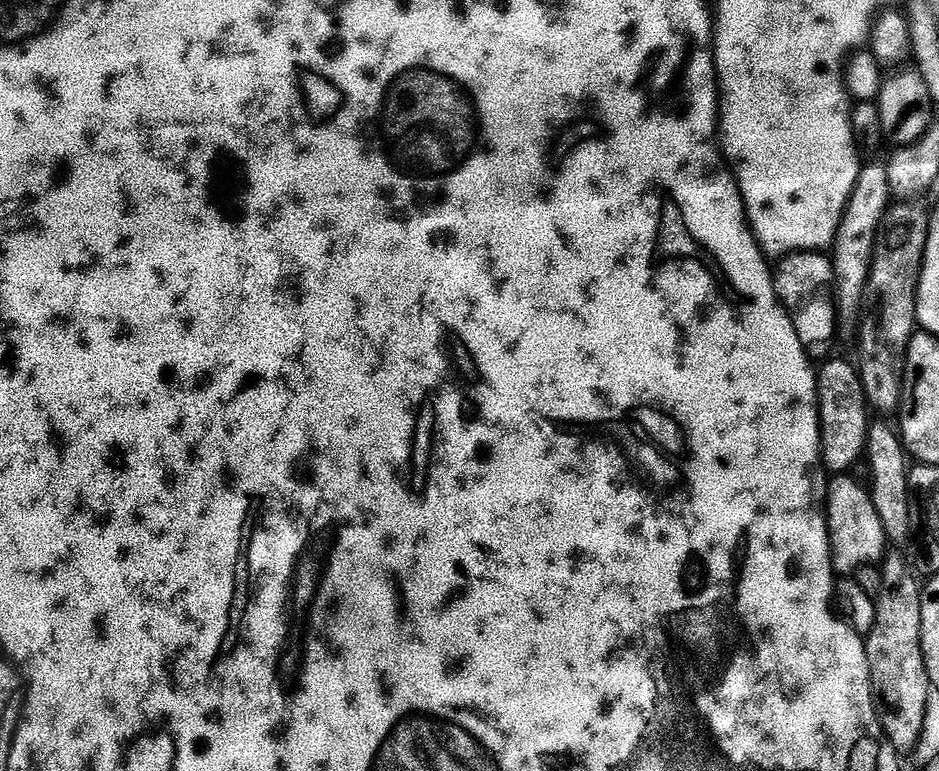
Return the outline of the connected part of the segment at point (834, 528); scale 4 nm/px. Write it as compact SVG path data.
M836 474L826 484L826 515L828 537L832 543L832 566L837 573L856 572L867 564L883 561L886 555L886 535L883 522L872 501L872 493L852 474Z

